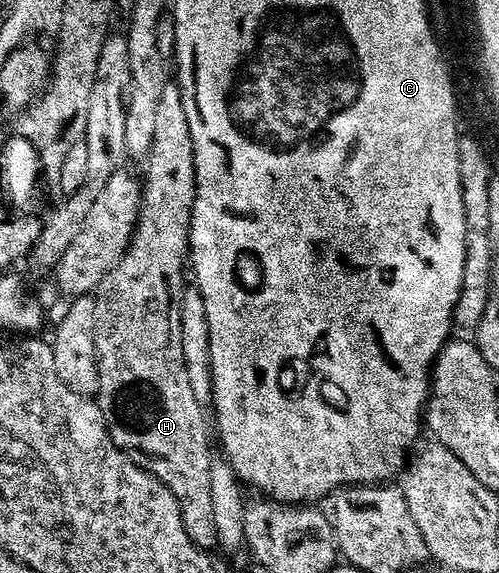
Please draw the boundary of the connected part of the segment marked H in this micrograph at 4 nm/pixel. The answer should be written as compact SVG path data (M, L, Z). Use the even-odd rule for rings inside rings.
M169 81L166 86L162 89L162 98L158 101L158 110L154 113L154 141L152 142L152 147L147 153L146 156L146 164L148 163L148 168L144 171L144 179L142 178L142 192L140 194L140 212L138 213L138 217L136 218L136 228L132 230L132 240L128 242L127 249L124 250L124 256L113 265L110 270L102 277L102 281L96 287L94 292L94 298L96 301L96 320L94 321L94 345L96 346L96 364L98 365L98 377L100 378L100 389L99 394L109 395L112 399L103 399L99 400L100 408L102 409L102 413L104 414L104 420L108 423L108 432L110 433L110 437L115 443L118 445L118 449L120 451L124 451L127 453L130 458L133 459L136 464L143 469L143 471L148 471L151 473L154 478L158 481L162 481L162 485L166 485L166 489L170 489L171 491L177 491L176 500L178 501L178 505L180 506L180 512L182 513L182 525L186 529L186 533L190 537L190 541L194 544L194 546L199 547L201 549L212 549L217 546L216 542L216 533L214 527L214 514L213 514L213 498L210 495L210 463L211 459L214 456L214 447L208 444L208 431L210 435L210 427L204 424L204 413L205 410L202 406L197 403L194 399L193 390L190 389L190 382L189 382L189 374L186 371L186 361L183 359L183 345L182 345L182 329L180 328L180 304L185 300L186 295L184 295L184 271L186 275L186 260L189 258L190 252L188 249L188 234L190 233L190 225L192 224L192 210L194 209L194 197L196 196L196 170L194 169L194 145L192 144L192 138L190 137L190 121L186 119L186 105L183 104L183 95L180 92L180 84L176 81Z

